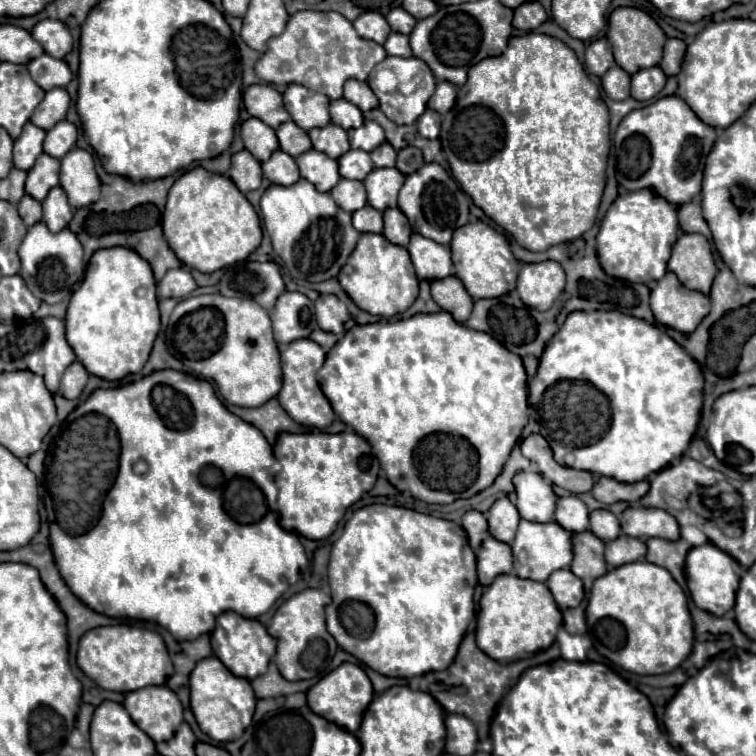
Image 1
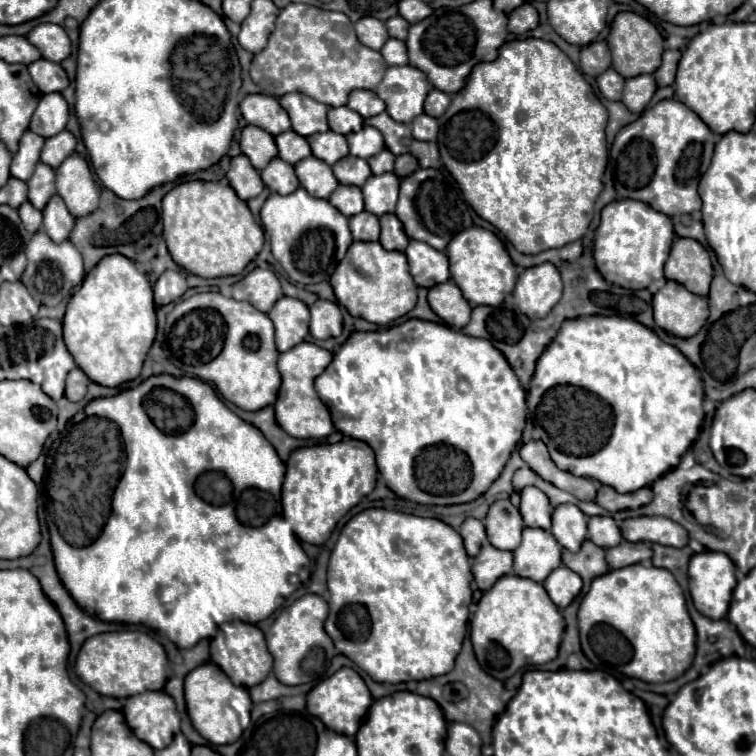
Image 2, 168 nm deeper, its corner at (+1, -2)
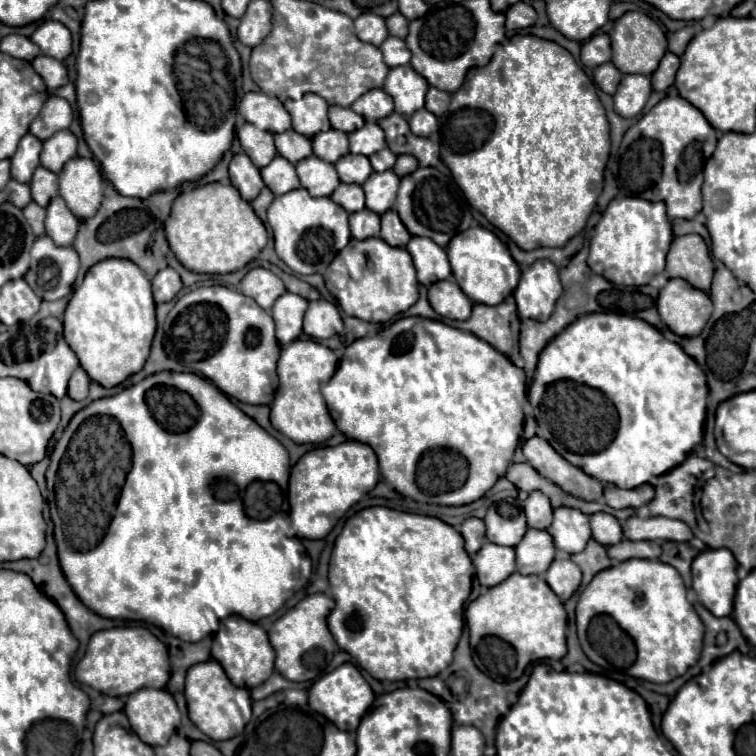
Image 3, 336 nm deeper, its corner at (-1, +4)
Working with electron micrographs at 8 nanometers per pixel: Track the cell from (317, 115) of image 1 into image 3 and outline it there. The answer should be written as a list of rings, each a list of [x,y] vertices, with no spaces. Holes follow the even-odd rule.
[[[305,94],[301,100],[285,100],[283,102],[287,112],[291,114],[293,120],[293,130],[311,138],[317,132],[329,130],[329,118],[327,118],[327,110],[329,104],[325,98],[317,96],[317,94]]]

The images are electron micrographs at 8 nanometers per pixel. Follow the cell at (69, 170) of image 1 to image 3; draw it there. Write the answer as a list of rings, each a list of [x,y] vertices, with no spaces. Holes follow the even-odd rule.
[[[75,156],[59,172],[59,194],[79,218],[91,218],[103,198],[103,180],[91,158]]]

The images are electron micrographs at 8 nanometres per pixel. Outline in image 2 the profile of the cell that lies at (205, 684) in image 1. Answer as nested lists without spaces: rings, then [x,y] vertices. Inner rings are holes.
[[[203,664],[185,676],[185,702],[193,728],[213,746],[231,744],[251,723],[253,703],[249,692],[235,686],[217,664]],[[239,712],[243,716],[239,716]]]

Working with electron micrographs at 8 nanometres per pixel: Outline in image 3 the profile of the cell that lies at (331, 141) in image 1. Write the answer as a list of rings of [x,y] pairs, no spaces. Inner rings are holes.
[[[327,130],[327,132],[319,132],[311,138],[313,142],[313,154],[319,156],[321,160],[327,162],[337,162],[341,156],[349,154],[349,142],[347,142],[347,134],[341,130]]]

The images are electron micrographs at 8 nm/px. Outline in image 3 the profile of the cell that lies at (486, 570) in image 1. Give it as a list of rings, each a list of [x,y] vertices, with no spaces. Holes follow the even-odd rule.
[[[485,542],[473,558],[479,584],[491,588],[515,572],[515,550]]]

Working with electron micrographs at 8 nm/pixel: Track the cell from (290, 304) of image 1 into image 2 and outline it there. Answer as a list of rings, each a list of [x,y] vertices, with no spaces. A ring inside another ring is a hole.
[[[279,298],[269,310],[269,318],[275,324],[275,344],[279,352],[293,348],[309,334],[309,308],[297,298]]]

